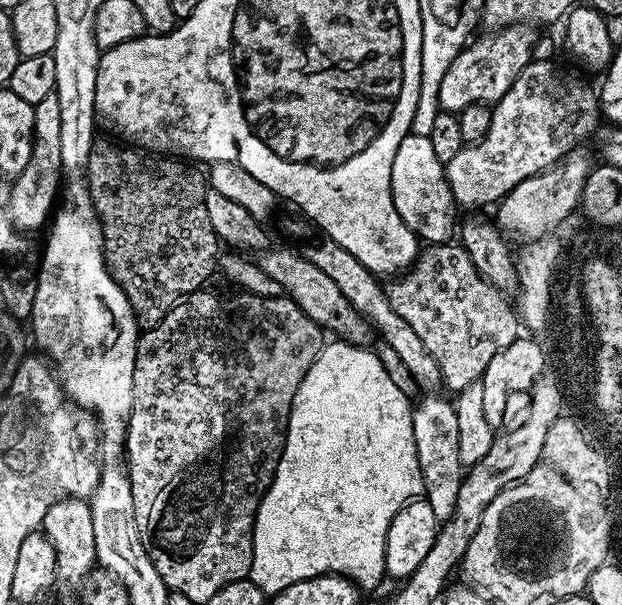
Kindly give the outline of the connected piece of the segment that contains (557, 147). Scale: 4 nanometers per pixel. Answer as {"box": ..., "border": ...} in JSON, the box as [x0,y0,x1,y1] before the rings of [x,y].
{"box":[445,59,603,210],"border":[[[534,59],[492,107],[490,129],[475,145],[465,145],[445,167],[449,189],[458,207],[479,210],[504,199],[519,182],[560,163],[593,135],[603,118],[600,97],[579,77],[561,67]]]}

